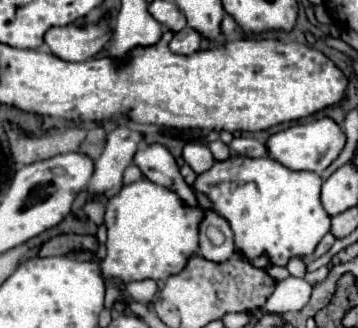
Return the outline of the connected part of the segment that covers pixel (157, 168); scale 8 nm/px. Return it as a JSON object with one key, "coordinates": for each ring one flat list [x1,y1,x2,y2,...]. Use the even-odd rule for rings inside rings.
{"coordinates":[[150,144,148,148,138,150,134,154,134,164,154,184,172,188,182,198,184,204,188,204,188,206,198,204,196,196,194,196,194,190,182,180,174,156,162,144]]}

